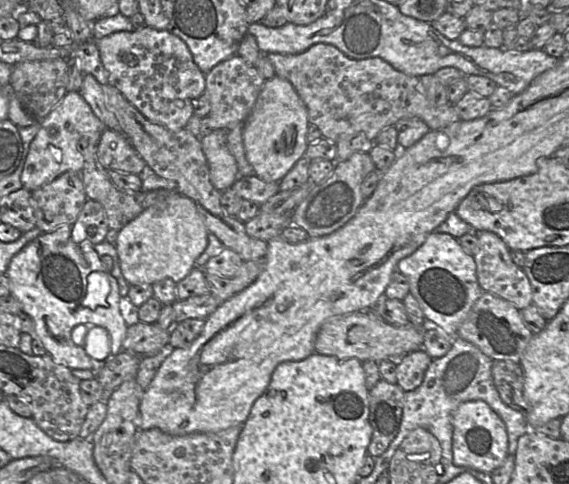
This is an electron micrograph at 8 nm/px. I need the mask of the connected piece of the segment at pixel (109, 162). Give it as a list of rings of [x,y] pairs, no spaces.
[[[107,128],[98,144],[98,156],[106,170],[140,175],[146,167],[129,139],[123,133]]]

